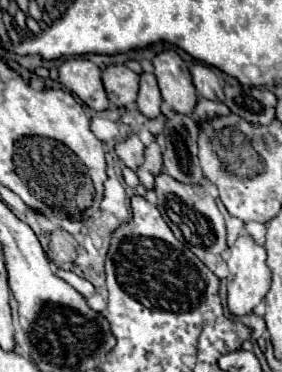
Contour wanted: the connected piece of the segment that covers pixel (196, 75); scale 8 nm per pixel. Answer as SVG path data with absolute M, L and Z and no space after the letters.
M195 62L189 66L189 70L191 70L191 78L199 96L209 100L223 100L223 88L219 84L219 78L209 66Z

